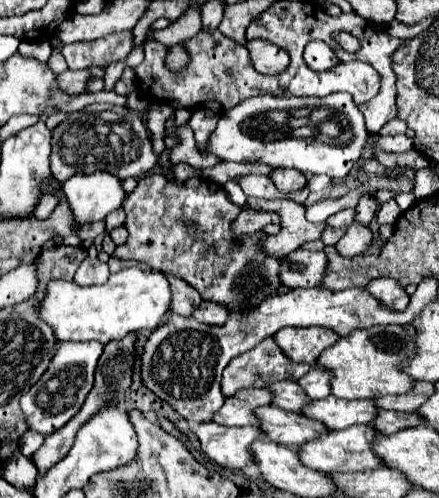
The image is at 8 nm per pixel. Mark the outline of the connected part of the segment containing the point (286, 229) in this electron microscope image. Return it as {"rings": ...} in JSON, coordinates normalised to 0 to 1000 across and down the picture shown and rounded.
{"rings":[[[569,402],[579,418],[629,422],[638,430],[638,466],[629,474],[601,474],[588,494],[606,514],[647,518],[692,486],[729,482],[743,450],[711,450],[692,438],[692,414],[665,402]]]}

